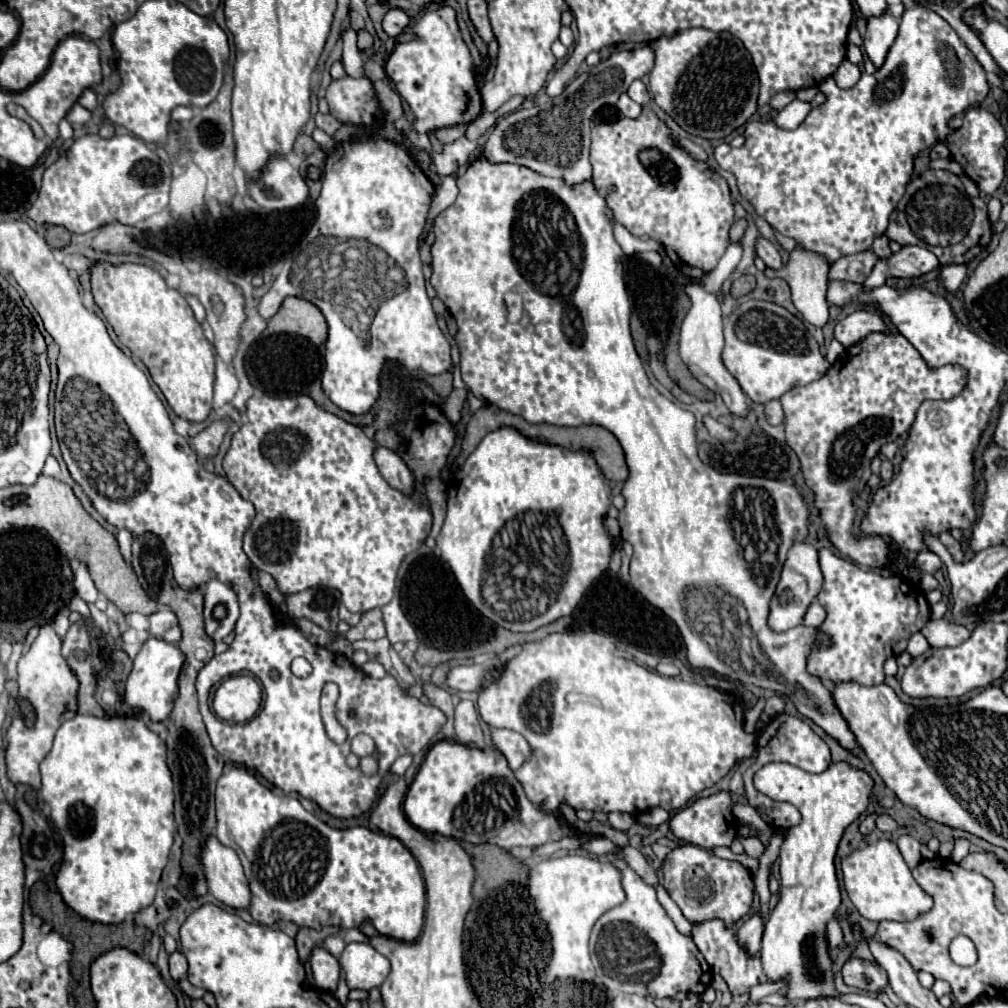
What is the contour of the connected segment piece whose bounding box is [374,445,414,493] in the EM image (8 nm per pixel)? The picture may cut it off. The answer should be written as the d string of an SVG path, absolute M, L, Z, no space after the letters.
M376 445L374 449L374 461L382 473L382 477L394 487L394 489L400 489L404 493L410 493L412 491L412 473L410 469L406 467L406 463L400 459L398 453L382 447L382 445Z

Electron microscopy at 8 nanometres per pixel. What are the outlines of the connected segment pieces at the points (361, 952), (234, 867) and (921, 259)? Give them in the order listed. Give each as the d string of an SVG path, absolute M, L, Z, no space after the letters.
M348 943L340 955L350 989L374 989L384 983L390 973L390 961L368 943Z
M212 835L212 839L208 839L204 847L202 863L204 863L204 873L206 873L210 893L224 907L248 911L252 903L252 893L236 851L224 847Z
M902 247L888 259L880 259L864 283L864 291L872 291L886 283L889 277L914 279L938 269L940 263L926 247Z

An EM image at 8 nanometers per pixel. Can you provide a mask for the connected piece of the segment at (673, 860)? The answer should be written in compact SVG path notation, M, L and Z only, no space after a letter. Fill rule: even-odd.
M680 845L664 859L664 887L688 921L720 917L728 925L736 923L750 911L754 881L752 875L736 861L726 861L696 845Z

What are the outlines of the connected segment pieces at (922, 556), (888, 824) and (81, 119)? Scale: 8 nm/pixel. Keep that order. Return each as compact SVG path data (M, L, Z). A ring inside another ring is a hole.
M922 551L922 553L918 553L916 563L918 563L918 567L920 567L924 573L936 573L938 569L942 569L940 557L938 557L936 553L932 553L932 551Z
M882 813L882 815L878 817L876 827L878 827L880 831L888 831L888 833L892 833L892 831L898 831L898 829L900 829L900 825L896 823L896 819L892 819L892 817L890 817L890 815L886 815L886 813Z
M76 103L76 105L70 109L70 113L66 115L66 119L68 119L70 123L80 123L80 125L84 125L84 123L88 123L88 121L92 119L92 111L86 109L86 107L82 107L80 103Z

